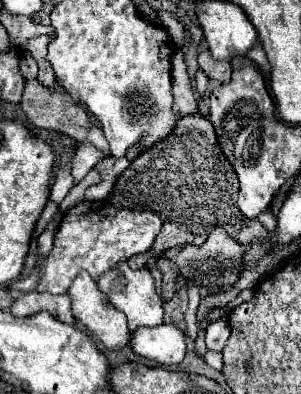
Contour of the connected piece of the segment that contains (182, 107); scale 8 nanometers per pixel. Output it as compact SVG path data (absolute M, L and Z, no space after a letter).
M176 50L172 56L172 90L174 90L174 112L178 112L178 116L188 116L198 112L196 94L188 78L186 62L180 50Z

